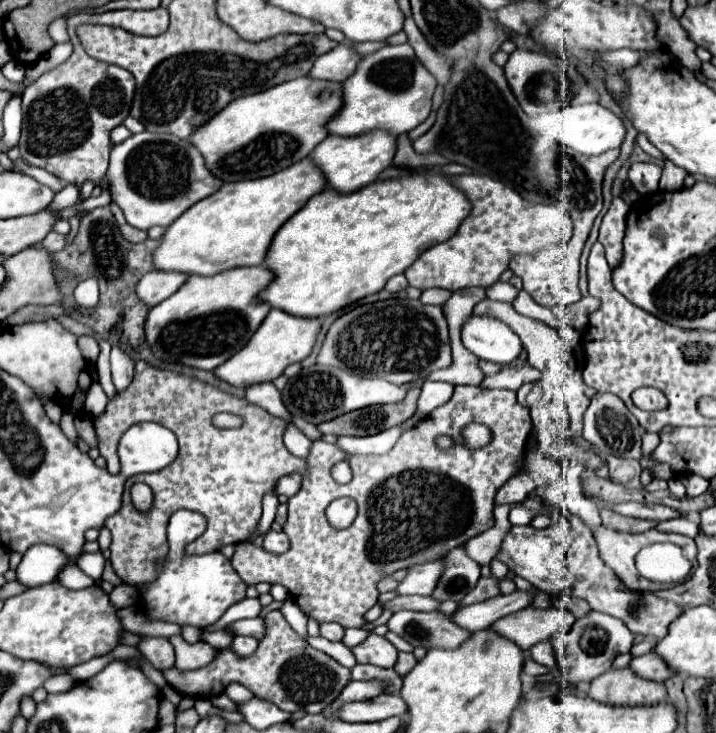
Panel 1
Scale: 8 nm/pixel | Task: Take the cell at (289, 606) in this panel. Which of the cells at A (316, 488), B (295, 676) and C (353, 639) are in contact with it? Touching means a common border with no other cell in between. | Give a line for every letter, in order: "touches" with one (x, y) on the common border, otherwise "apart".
A: touches (299, 607)
B: touches (291, 626)
C: apart

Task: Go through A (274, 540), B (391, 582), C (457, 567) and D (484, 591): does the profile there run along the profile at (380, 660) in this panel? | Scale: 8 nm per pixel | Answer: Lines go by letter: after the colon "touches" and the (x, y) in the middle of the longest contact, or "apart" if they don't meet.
A: apart
B: apart
C: apart
D: apart

